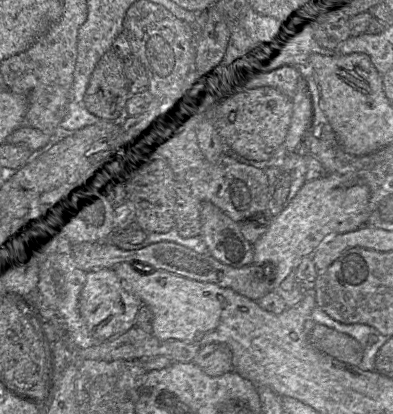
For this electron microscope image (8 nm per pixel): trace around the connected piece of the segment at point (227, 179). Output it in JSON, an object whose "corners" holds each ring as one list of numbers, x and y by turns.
{"corners":[[166,114,152,131,152,144,164,157,173,174,176,194,175,228,178,234,184,238,200,235,200,208,205,201,211,202,234,222,240,223,255,214,265,213,269,197,269,185,264,170,246,165,230,153,223,153,214,163,204,157,196,141,197,124,196,114]]}

